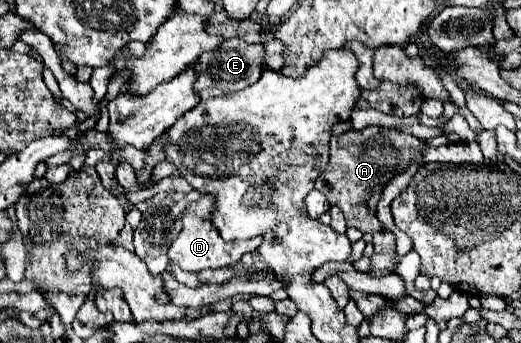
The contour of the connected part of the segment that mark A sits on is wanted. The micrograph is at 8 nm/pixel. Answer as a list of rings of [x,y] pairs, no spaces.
[[[366,126],[364,130],[348,130],[340,136],[330,138],[330,162],[328,168],[322,172],[320,180],[326,186],[316,186],[332,206],[338,206],[344,212],[344,218],[348,226],[358,228],[360,232],[368,232],[374,236],[374,256],[370,258],[370,276],[386,276],[394,272],[398,264],[398,252],[396,252],[396,236],[382,226],[382,222],[376,218],[376,212],[370,212],[368,202],[370,198],[382,190],[382,184],[388,184],[394,176],[408,170],[408,166],[418,158],[422,158],[422,164],[428,162],[474,162],[480,164],[484,160],[478,142],[458,142],[458,144],[446,144],[446,146],[424,146],[422,140],[404,134],[396,128],[384,128],[384,126]]]

